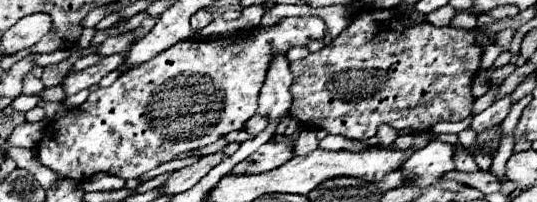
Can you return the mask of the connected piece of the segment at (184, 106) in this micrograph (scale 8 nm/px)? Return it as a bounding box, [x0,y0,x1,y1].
[38,17,326,181]

